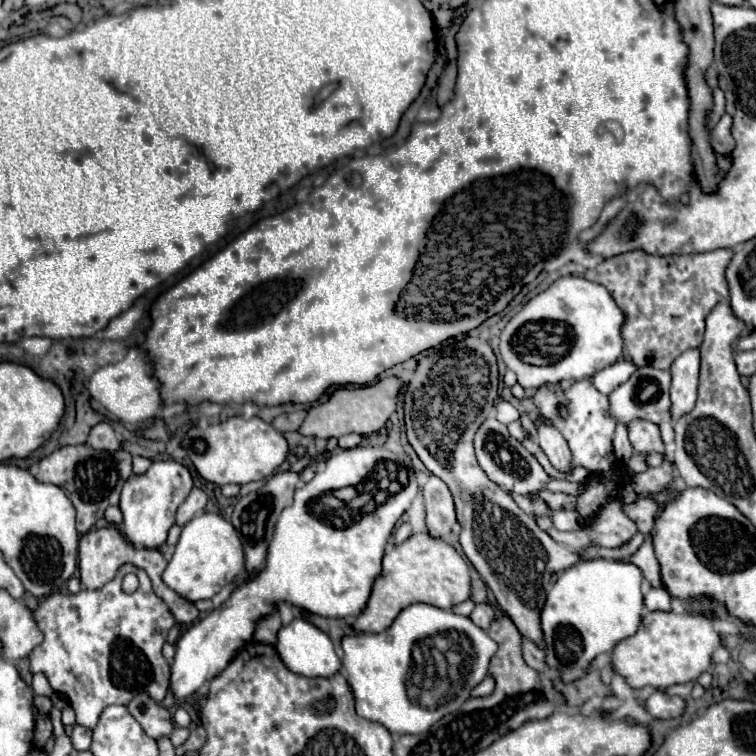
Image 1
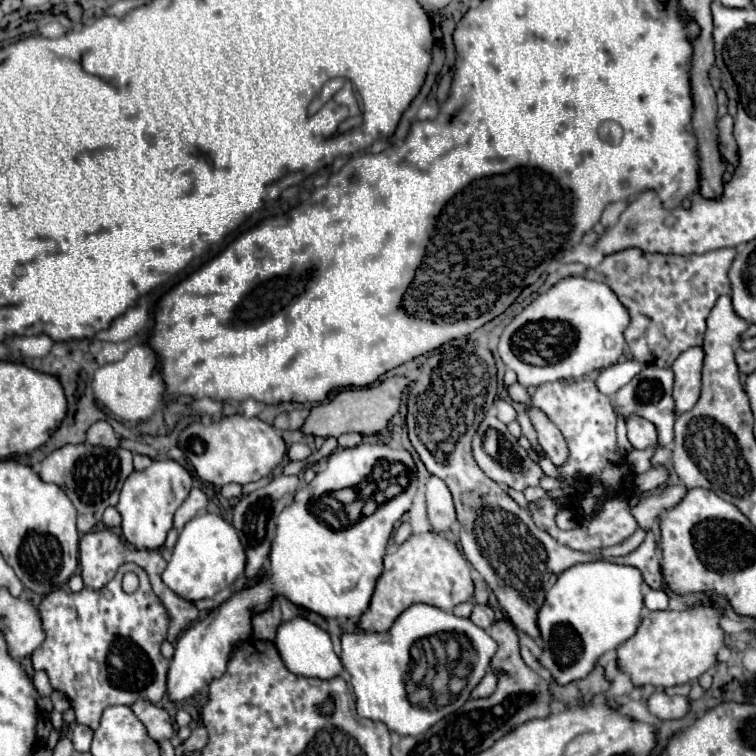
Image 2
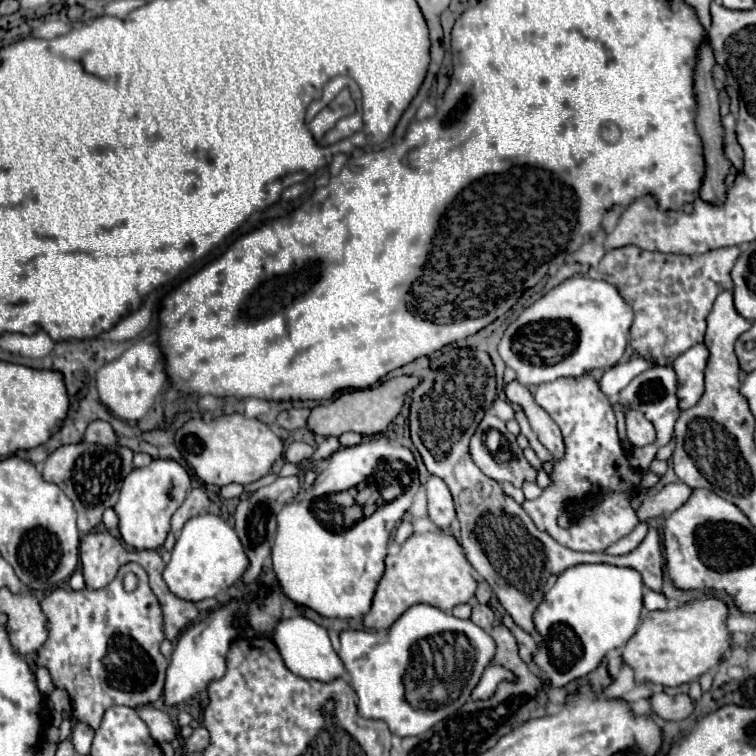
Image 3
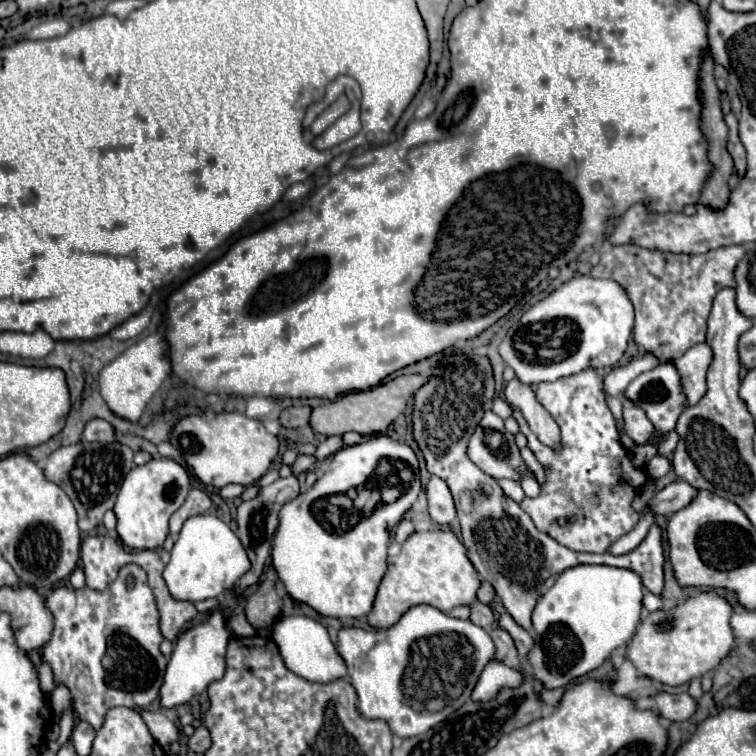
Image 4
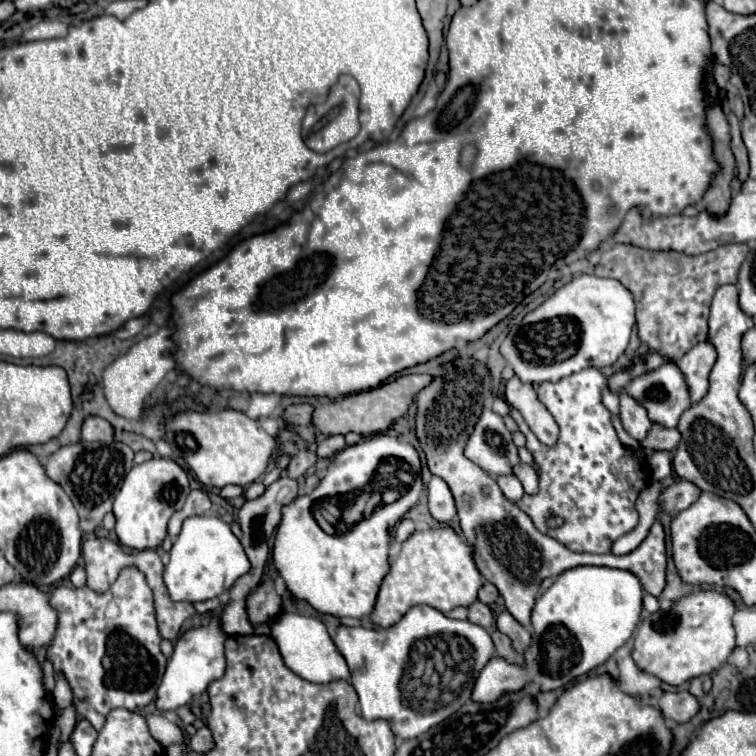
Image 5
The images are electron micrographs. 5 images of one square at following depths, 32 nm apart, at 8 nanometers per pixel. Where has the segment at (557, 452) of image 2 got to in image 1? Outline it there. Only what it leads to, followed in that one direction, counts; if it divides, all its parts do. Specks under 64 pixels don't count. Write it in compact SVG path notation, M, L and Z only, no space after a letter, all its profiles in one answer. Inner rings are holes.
M538 426L538 444L540 444L540 448L544 450L550 464L556 470L560 470L564 474L570 474L570 470L572 470L572 452L570 452L564 436L560 436L560 432L556 428Z

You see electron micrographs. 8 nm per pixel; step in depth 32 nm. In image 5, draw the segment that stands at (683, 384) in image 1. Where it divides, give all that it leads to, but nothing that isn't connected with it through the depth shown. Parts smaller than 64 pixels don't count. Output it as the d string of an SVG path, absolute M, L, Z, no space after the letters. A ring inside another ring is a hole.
M702 342L690 348L680 360L676 360L676 366L686 378L688 394L692 402L698 402L708 392L708 372L716 360L716 352L712 344Z

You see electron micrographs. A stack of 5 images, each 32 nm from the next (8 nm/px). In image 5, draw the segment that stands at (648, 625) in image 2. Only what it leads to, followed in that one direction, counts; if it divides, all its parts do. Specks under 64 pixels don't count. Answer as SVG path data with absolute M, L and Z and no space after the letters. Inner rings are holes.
M702 590L674 604L668 612L654 612L642 620L632 638L632 658L642 672L678 686L722 666L736 648L732 616L736 608L726 594Z

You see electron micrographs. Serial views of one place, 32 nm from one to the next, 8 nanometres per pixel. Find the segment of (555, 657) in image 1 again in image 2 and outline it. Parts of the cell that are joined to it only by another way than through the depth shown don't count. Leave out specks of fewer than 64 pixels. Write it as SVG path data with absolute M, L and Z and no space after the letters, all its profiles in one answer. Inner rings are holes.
M608 560L580 562L564 570L538 612L538 628L544 640L542 666L550 670L560 684L588 676L604 652L616 650L638 630L642 612L640 586L642 574L638 568Z

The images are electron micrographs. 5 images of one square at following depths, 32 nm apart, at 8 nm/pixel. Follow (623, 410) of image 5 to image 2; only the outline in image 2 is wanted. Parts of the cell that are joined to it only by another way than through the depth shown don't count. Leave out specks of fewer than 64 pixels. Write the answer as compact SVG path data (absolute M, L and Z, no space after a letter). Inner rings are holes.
M632 416L628 422L628 440L636 450L646 450L646 448L660 448L658 442L658 430L652 422L640 418L640 416Z

